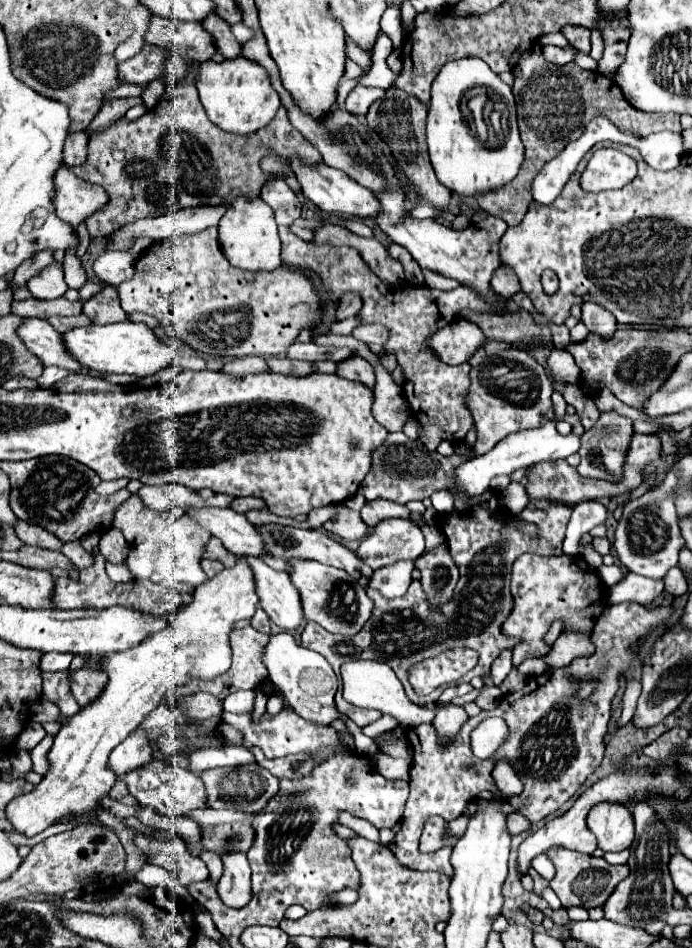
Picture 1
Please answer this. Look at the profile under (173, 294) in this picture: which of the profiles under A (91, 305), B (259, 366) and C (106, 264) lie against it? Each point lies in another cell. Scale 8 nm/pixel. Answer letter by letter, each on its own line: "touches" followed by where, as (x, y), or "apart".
A: touches (119, 300)
B: touches (246, 356)
C: touches (131, 275)

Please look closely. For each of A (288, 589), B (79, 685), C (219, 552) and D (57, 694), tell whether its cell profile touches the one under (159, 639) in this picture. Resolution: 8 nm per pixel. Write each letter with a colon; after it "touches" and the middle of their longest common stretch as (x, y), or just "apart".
A: touches (253, 578)
B: touches (101, 691)
C: touches (232, 565)
D: touches (74, 713)

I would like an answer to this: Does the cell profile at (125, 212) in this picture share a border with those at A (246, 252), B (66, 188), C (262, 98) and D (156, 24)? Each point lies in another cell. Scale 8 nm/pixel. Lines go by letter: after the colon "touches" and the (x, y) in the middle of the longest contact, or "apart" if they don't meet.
A: touches (245, 196)
B: touches (95, 184)
C: touches (239, 133)
D: touches (187, 57)

